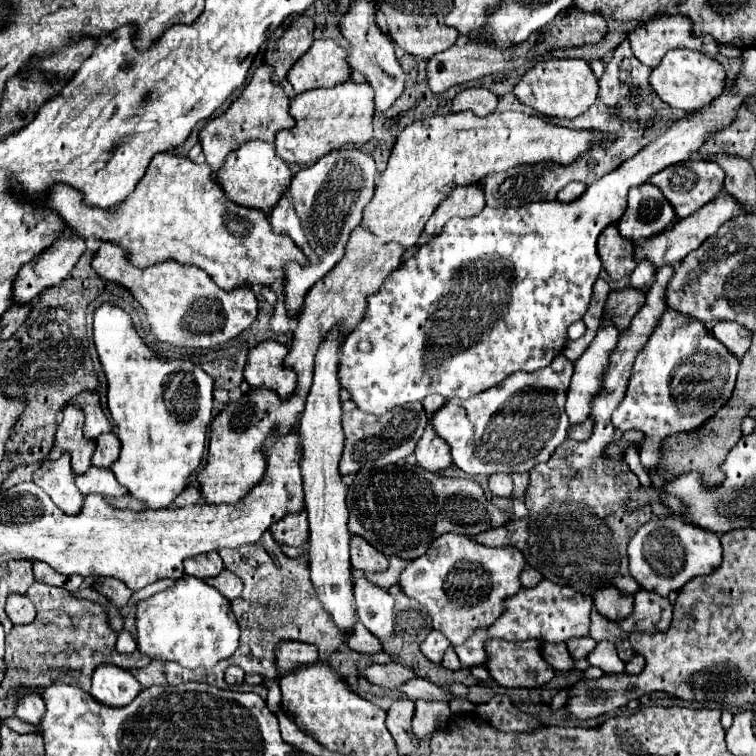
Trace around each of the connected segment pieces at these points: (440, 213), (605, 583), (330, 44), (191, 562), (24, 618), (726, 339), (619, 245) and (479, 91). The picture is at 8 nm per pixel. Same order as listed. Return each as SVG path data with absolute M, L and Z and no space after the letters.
M462 186L460 190L454 190L452 192L452 198L446 198L438 208L436 212L432 214L432 218L428 220L428 226L424 228L424 234L418 242L418 246L426 244L426 238L434 238L436 234L440 234L442 226L454 218L454 216L460 216L460 218L472 218L476 214L480 214L484 208L484 196L482 196L482 190L480 186Z
M664 264L658 268L654 284L648 290L648 298L646 304L640 308L640 312L632 318L628 330L622 332L620 342L616 346L616 350L612 352L612 364L606 370L606 380L604 380L604 390L600 390L600 394L596 396L596 402L592 402L592 418L596 420L594 432L590 436L588 442L574 442L574 440L566 440L564 444L560 444L560 450L556 450L556 454L552 454L552 458L536 468L532 468L530 472L530 488L526 492L526 506L528 506L528 520L512 520L508 522L506 528L500 530L490 530L484 532L480 536L476 536L478 542L490 544L490 546L516 546L522 550L522 554L528 558L528 564L536 570L540 570L544 574L544 578L556 582L556 584L564 584L564 586L572 586L574 590L580 590L582 594L594 594L596 590L614 586L618 588L618 592L624 594L636 594L640 590L640 584L632 578L630 570L628 570L628 542L632 540L632 534L636 534L636 530L648 522L652 518L652 510L650 506L640 506L636 510L628 508L628 498L632 498L636 494L636 488L640 486L636 474L632 474L628 470L628 466L624 462L612 462L612 460L604 460L602 458L602 450L608 442L614 440L614 426L612 426L612 412L620 406L620 398L624 398L628 382L630 382L630 372L634 366L634 360L638 356L638 352L646 346L654 326L658 324L658 320L662 318L664 310L666 310L666 288L670 284L674 276L674 266L672 264Z
M314 40L310 50L292 66L288 82L296 94L312 88L330 88L336 82L350 80L352 66L346 62L346 50L334 40Z
M212 552L212 554L196 556L196 558L186 558L184 568L186 568L186 574L206 580L206 578L218 576L224 570L224 564L222 564L222 558L218 556L218 552Z
M10 594L8 602L6 602L6 614L8 614L8 618L12 620L14 626L20 626L20 624L32 624L36 610L34 610L28 596Z
M718 320L712 326L712 334L724 344L728 346L728 350L732 350L738 358L742 358L746 354L746 350L750 348L750 340L752 340L752 332L746 330L744 326L732 322L732 320Z
M616 224L608 226L600 234L600 238L598 238L600 260L602 260L602 266L606 268L608 276L614 282L628 276L634 270L634 266L636 266L634 248L636 248L634 240L620 236L620 230Z
M468 88L456 94L452 102L454 112L474 112L476 116L492 114L498 106L498 96L486 88Z

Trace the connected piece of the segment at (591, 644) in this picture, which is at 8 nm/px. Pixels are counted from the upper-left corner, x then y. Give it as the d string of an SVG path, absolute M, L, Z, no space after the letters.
M590 636L588 638L576 638L572 642L566 642L566 646L568 646L570 656L580 660L580 658L586 658L596 648L596 640L592 640Z

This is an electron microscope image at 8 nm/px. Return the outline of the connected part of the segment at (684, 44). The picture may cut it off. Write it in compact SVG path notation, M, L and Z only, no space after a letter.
M658 14L654 18L650 18L644 26L638 26L636 30L632 30L628 34L628 42L632 46L632 52L634 56L650 66L650 68L656 68L660 64L660 60L664 58L664 54L672 48L688 48L688 50L696 50L696 52L702 52L702 54L718 54L718 44L712 36L696 36L692 34L692 22L684 16L666 16L666 14Z

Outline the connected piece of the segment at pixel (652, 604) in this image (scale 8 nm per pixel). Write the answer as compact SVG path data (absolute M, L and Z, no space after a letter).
M640 590L634 596L634 612L620 622L624 632L664 632L670 624L670 600L654 592Z

